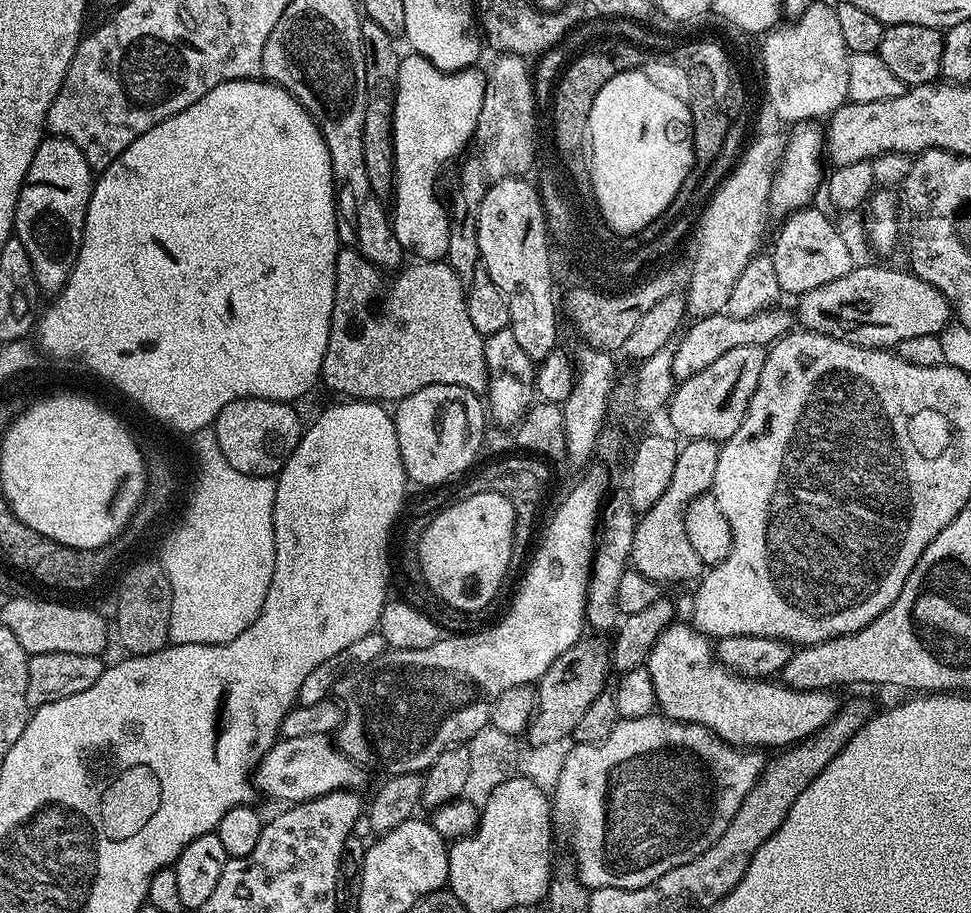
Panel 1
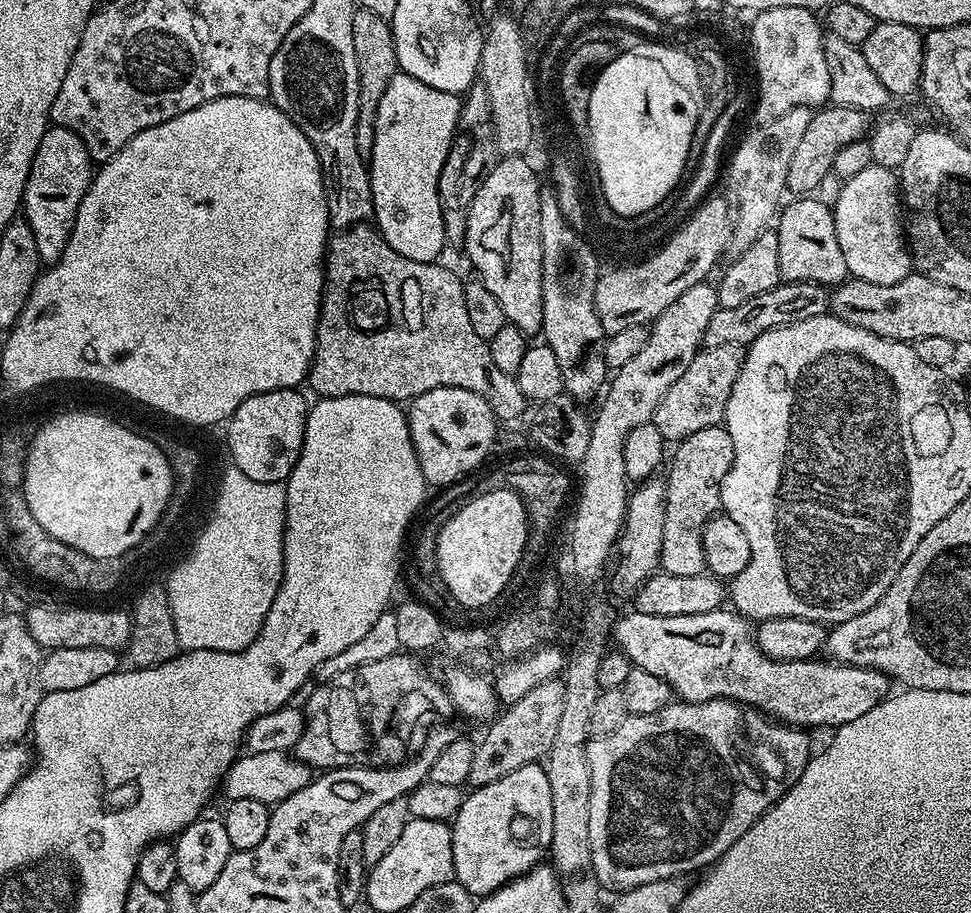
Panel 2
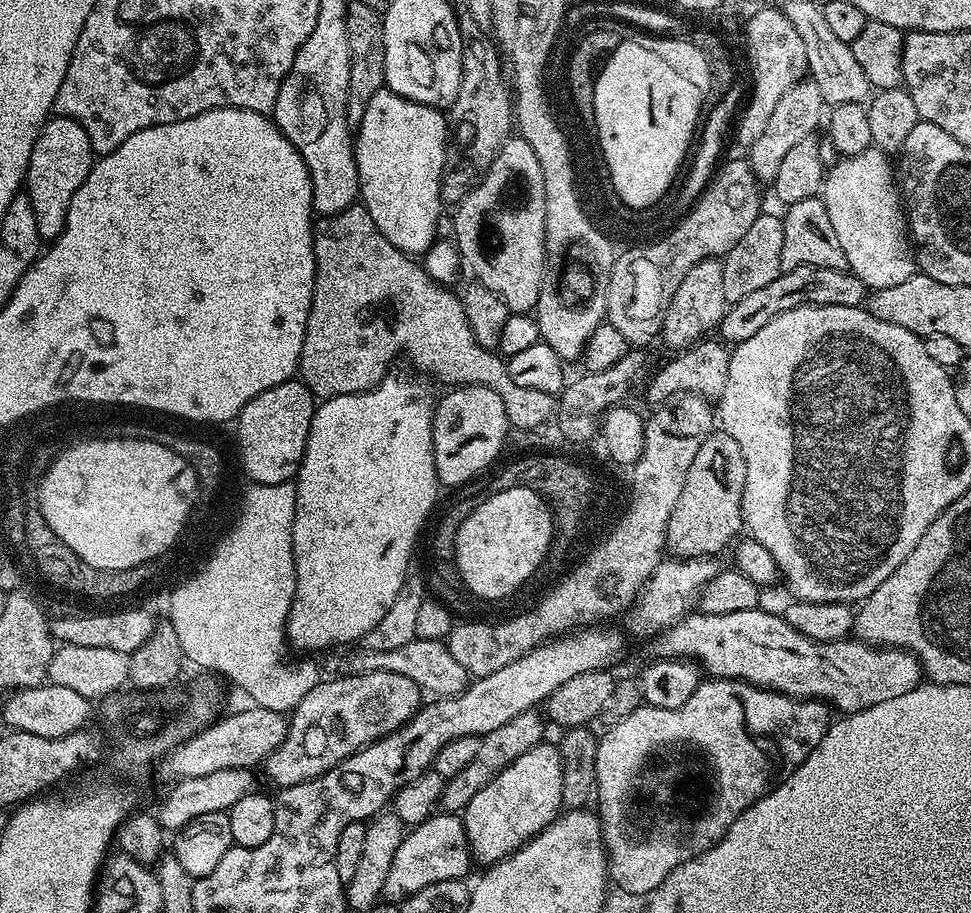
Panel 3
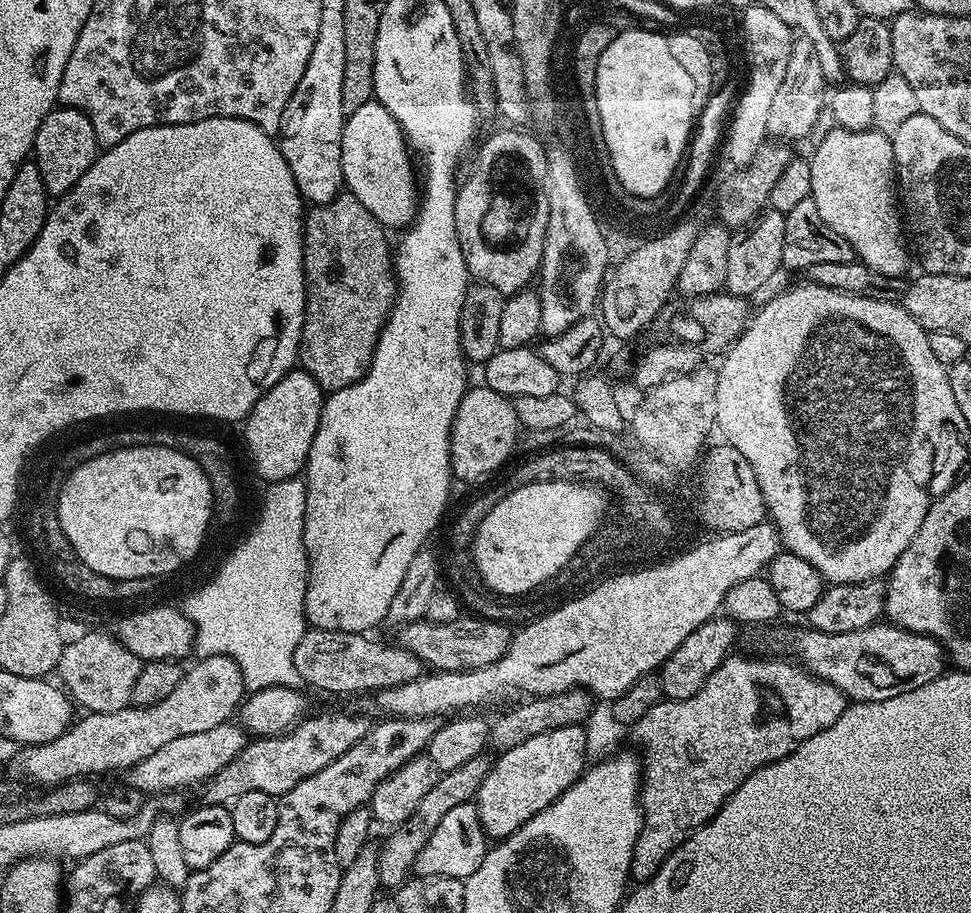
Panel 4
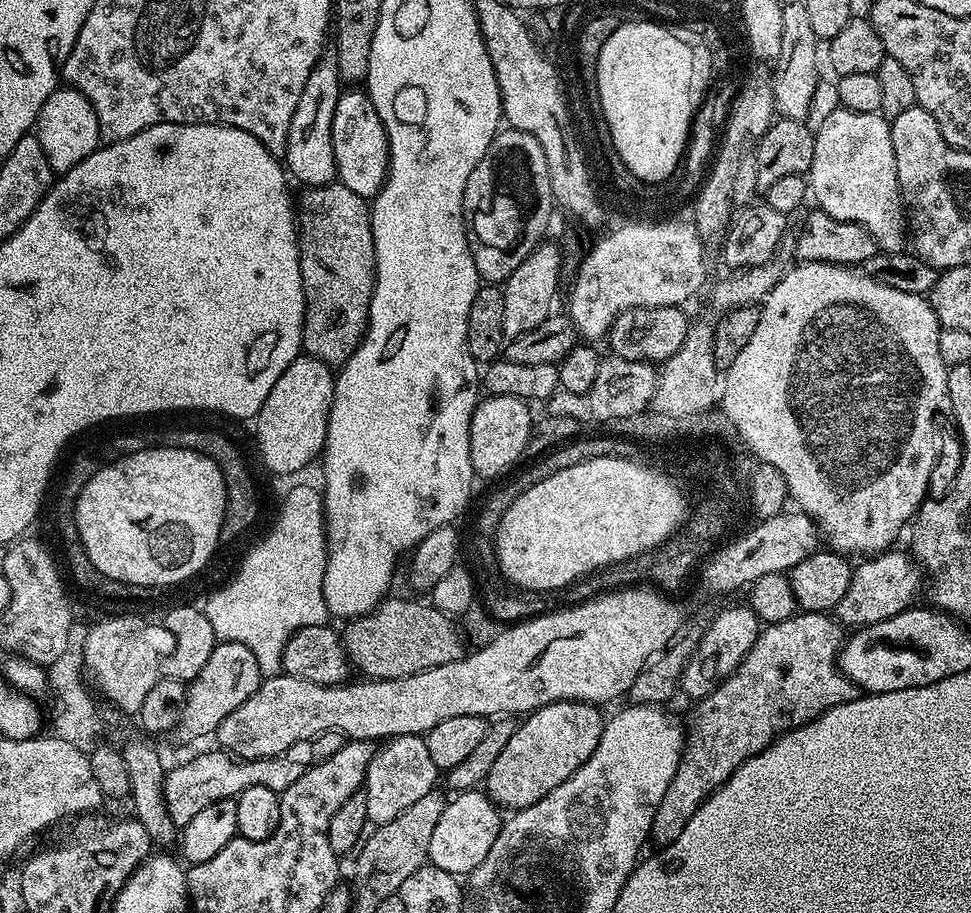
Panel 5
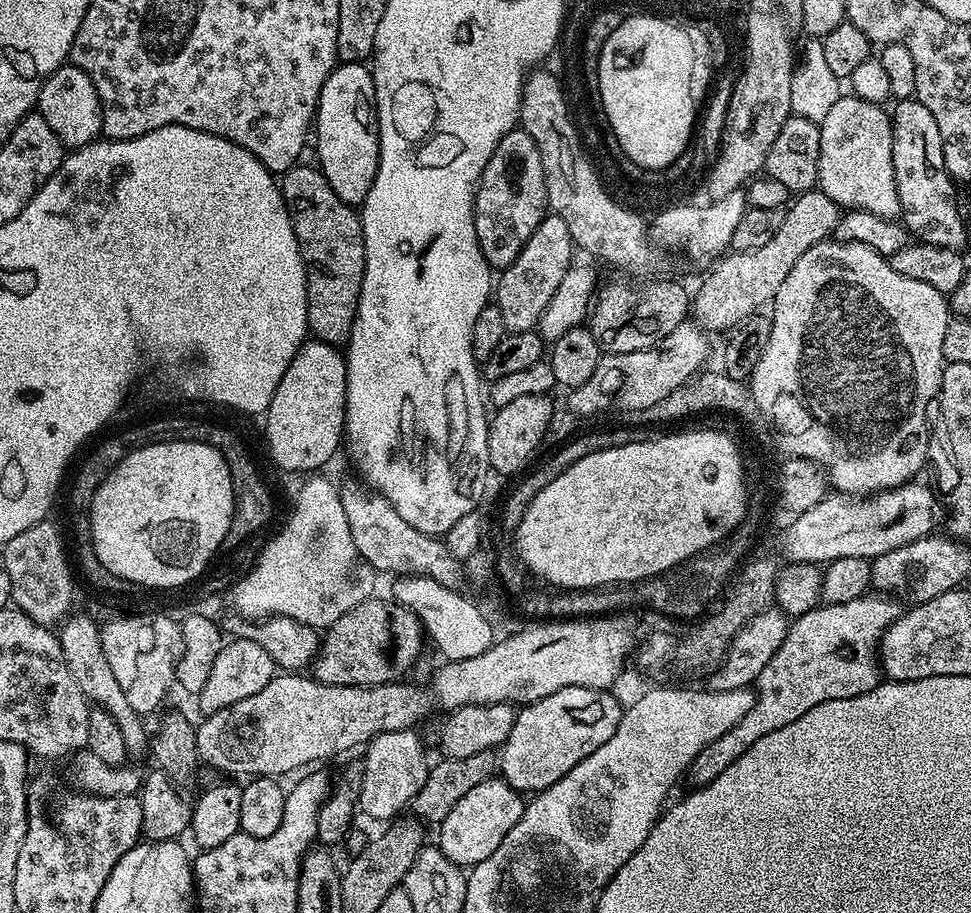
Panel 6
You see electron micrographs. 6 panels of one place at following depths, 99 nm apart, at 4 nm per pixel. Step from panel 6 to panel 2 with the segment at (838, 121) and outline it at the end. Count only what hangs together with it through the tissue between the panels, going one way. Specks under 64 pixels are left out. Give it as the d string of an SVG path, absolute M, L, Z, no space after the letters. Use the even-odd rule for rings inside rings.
M872 165L859 171L840 187L836 204L833 203L835 233L846 259L849 273L858 280L875 285L893 285L911 275L911 249L904 237L902 196L899 177L893 169Z

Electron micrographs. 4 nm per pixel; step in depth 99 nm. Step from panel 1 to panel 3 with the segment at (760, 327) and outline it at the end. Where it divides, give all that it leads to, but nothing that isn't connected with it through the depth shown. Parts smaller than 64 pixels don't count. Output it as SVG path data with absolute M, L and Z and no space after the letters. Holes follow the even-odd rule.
M794 266L794 270L789 272L781 271L780 276L762 286L762 290L754 290L754 294L746 294L746 298L731 305L722 318L718 336L721 341L735 346L746 342L746 338L754 338L754 334L758 334L766 322L778 318L778 314L786 314L786 310L801 308L803 304L858 308L865 300L865 284L852 271L842 268L830 270L826 266Z

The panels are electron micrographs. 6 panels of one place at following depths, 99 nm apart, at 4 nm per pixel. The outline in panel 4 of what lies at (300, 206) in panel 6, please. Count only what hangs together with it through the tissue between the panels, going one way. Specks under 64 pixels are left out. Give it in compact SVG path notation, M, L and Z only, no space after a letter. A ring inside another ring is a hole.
M347 190L341 191L340 195L335 196L329 204L318 204L307 209L304 218L304 291L306 295L298 364L303 371L310 373L320 383L325 393L331 394L342 390L365 376L372 361L372 352L376 348L380 332L384 329L384 323L387 322L388 315L391 314L396 303L398 285L394 271L394 252L391 247L388 249L388 240L384 235L386 235L384 225L378 223L374 214L370 214L370 210L366 210L366 206L362 206L362 202L358 202L358 198L354 198L352 193Z

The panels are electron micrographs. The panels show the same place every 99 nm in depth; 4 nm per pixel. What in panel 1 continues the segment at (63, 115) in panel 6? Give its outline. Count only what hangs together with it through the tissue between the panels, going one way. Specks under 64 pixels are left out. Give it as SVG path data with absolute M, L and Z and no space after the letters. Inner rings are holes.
M55 134L40 141L18 198L14 236L30 254L41 293L60 292L74 270L84 237L84 219L92 197L93 183L94 169L86 162L78 146Z

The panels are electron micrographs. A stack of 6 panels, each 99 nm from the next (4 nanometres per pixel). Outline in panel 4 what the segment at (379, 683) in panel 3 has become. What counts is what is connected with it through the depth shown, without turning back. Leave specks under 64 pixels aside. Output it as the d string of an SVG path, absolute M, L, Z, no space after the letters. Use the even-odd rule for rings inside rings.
M315 712L279 736L266 736L249 742L234 762L222 766L222 770L203 785L203 803L227 805L250 790L262 790L262 794L277 798L285 796L298 786L298 782L302 782L302 778L310 778L310 774L318 774L318 770L342 758L342 754L360 741L370 727L369 721L348 712Z

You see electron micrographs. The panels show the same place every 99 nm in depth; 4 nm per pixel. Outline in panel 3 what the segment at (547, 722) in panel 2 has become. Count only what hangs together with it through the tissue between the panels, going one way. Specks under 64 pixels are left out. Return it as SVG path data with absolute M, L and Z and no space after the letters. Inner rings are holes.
M531 710L518 714L518 718L514 718L506 726L498 726L498 730L490 730L490 734L480 737L477 756L463 770L458 770L458 774L447 777L444 781L444 793L440 795L439 807L445 813L463 813L470 798L474 798L474 794L478 794L478 790L482 790L482 786L486 786L497 774L506 770L506 766L510 766L510 762L514 758L526 754L526 750L530 750L545 739L545 721L542 716L542 721L540 721L538 713L539 711Z

